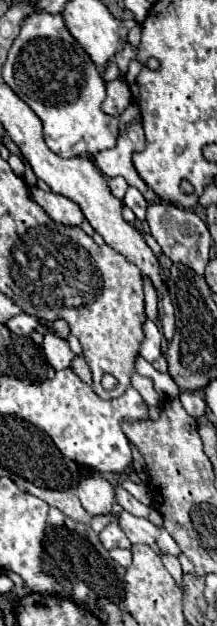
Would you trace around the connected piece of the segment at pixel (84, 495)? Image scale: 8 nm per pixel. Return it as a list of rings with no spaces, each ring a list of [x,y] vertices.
[[[92,472],[86,480],[82,480],[78,484],[78,496],[80,496],[82,508],[90,516],[110,514],[112,506],[116,502],[112,484],[100,472]]]

